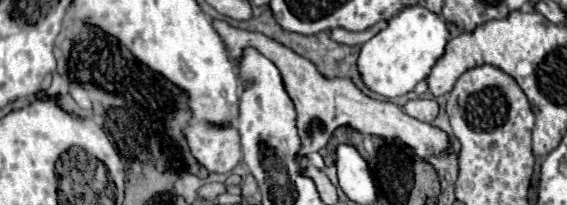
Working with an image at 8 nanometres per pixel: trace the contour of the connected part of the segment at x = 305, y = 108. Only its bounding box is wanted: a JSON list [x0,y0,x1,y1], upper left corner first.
[212,20,452,158]

